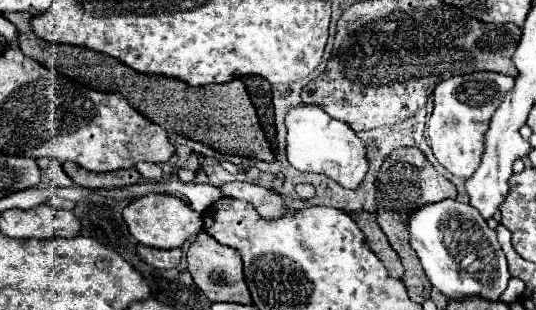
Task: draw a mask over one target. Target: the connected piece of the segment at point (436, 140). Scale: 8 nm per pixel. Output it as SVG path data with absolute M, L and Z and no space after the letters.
M476 72L442 80L434 88L434 112L428 120L428 142L436 160L454 176L468 178L476 172L482 154L482 136L500 104L500 98L512 88L512 76Z

